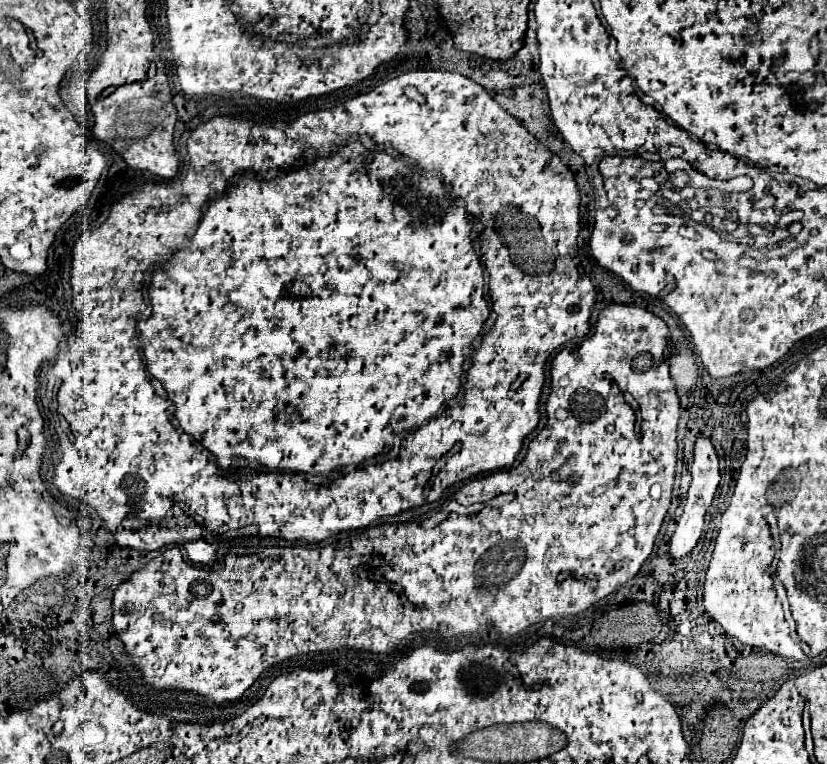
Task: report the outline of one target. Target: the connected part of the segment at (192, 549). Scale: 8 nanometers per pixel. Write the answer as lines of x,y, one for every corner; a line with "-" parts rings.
201,538
187,542
184,547
191,562
212,566
217,560
216,552
220,545
209,543

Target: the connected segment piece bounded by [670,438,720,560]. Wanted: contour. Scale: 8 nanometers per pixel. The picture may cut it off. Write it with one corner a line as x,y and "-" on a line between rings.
698,438
696,440
696,446
694,446
694,460
690,464
690,474
692,474
692,484
690,484
690,490
688,490
688,498
686,498
686,504
684,504
684,514
678,522
678,528
670,540
670,554
676,558
682,558
686,556
700,540
702,536
702,528
704,528
704,516
706,516
706,510
708,506
712,504
712,498
716,494
716,488
718,488
718,482
720,482
720,470
718,470
718,454
712,446
712,442
708,440
710,448
706,450
706,440
704,438

